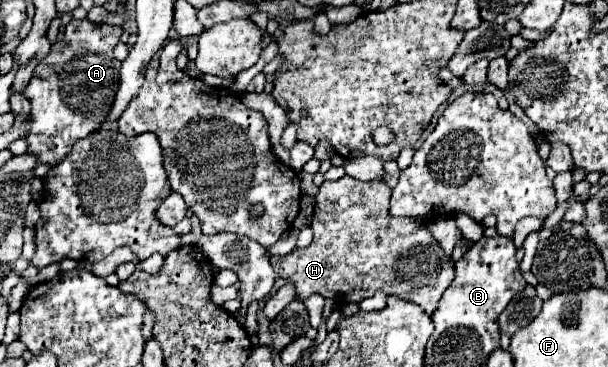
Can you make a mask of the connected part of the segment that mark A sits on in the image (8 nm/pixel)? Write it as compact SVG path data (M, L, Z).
M70 20L64 30L64 40L54 42L50 54L36 66L22 94L32 102L32 128L26 142L28 154L34 154L38 162L56 166L70 154L76 140L100 130L114 104L114 90L118 90L120 60L114 58L114 46L120 34L120 26Z

